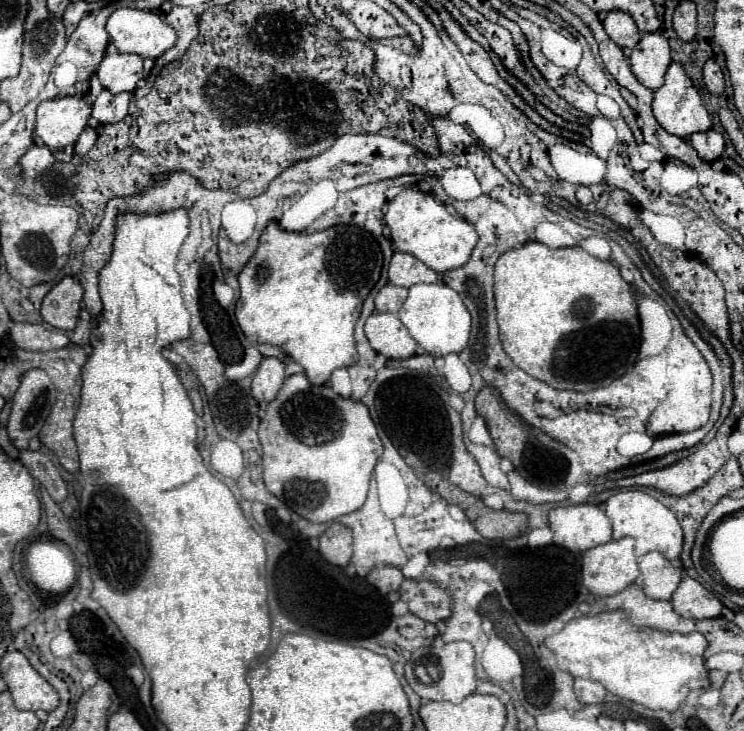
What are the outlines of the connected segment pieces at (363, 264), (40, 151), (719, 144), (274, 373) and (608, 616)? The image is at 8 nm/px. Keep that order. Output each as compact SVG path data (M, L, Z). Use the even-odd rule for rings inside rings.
M275 221L267 225L251 261L239 273L241 297L235 309L237 323L249 343L269 343L283 349L303 369L313 385L323 385L339 367L349 367L357 359L353 329L359 319L363 297L379 281L383 255L379 243L361 227L337 225L319 233L303 235L283 231Z
M33 145L21 159L21 179L25 181L33 181L39 173L43 173L45 169L49 169L55 163L51 149L47 145Z
M709 129L705 133L693 133L691 145L699 153L699 157L707 163L719 159L721 153L725 151L725 139L721 137L721 133L717 133L713 129Z
M265 357L253 377L251 395L257 403L269 403L277 397L285 379L285 363L277 357Z
M621 611L573 619L559 633L547 637L545 647L555 653L561 671L599 681L609 693L647 709L677 711L693 689L711 685L703 657L707 639L701 633L681 635L649 627L637 629Z

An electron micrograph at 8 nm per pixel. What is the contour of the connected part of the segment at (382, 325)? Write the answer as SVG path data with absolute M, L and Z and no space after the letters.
M371 313L365 321L365 335L371 343L371 349L387 359L407 359L412 355L429 354L413 341L413 337L409 337L409 331L393 313Z

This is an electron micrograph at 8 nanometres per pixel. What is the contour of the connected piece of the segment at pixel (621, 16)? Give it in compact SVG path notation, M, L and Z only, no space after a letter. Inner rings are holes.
M609 11L603 19L603 27L611 37L611 41L615 41L619 47L633 49L641 37L633 17L629 17L623 11Z

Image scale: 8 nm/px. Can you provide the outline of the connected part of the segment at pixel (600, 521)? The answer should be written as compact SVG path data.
M579 503L549 511L553 543L573 553L611 541L611 521L601 505Z

